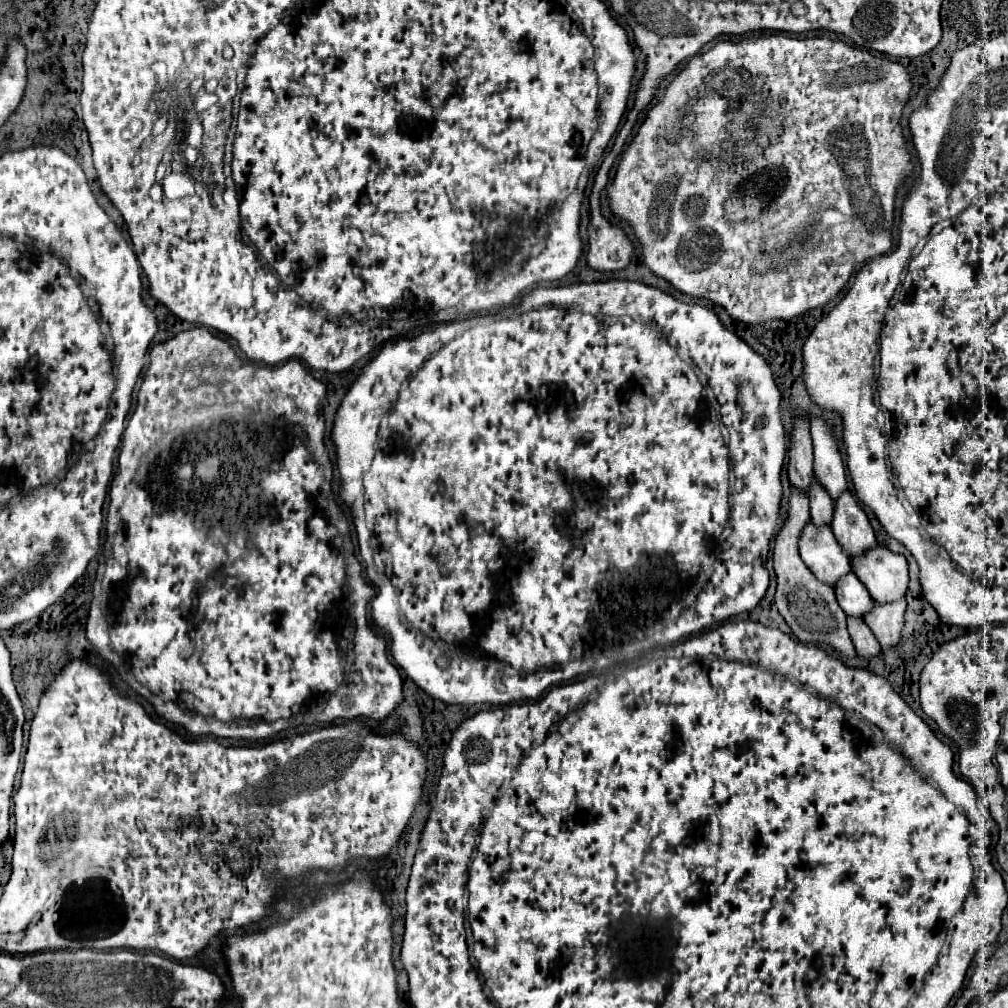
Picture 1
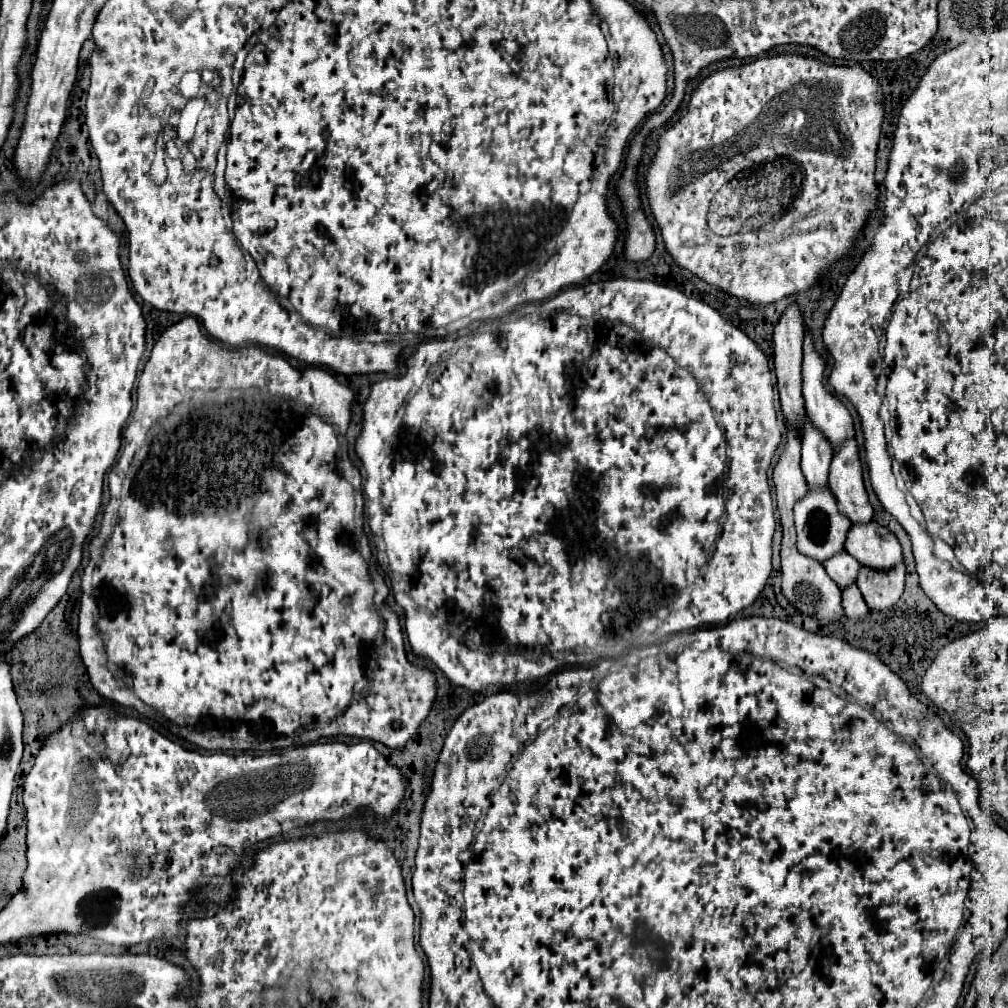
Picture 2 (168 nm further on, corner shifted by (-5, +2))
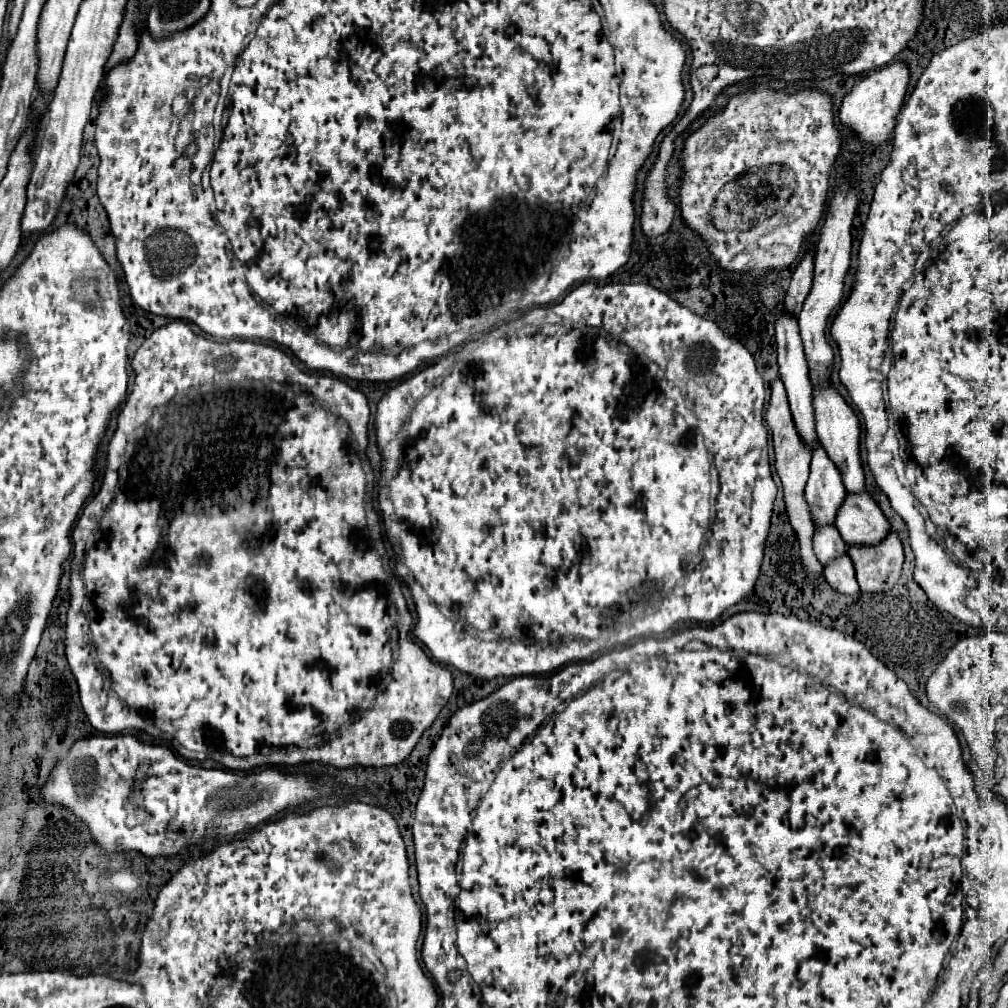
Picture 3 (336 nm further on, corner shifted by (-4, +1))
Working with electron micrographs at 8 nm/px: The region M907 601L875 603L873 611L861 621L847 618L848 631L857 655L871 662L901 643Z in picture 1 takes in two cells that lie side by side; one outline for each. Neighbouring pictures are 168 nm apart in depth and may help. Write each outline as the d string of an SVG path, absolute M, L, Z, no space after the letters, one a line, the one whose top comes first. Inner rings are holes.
M905 600L889 604L875 603L873 611L863 619L876 636L883 652L894 650L901 643L906 611Z
M847 618L847 622L848 631L854 642L857 655L860 655L862 659L868 662L878 659L883 649L881 649L876 636L872 633L870 627L866 625L865 621L856 621L854 618Z

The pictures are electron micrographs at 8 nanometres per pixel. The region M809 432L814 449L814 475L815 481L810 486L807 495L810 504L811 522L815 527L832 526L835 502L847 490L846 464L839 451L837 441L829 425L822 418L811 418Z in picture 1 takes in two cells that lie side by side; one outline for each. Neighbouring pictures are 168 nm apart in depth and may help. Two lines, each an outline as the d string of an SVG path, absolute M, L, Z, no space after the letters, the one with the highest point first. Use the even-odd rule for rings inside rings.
M811 418L809 432L814 449L814 475L836 502L847 490L846 464L829 425L822 418Z
M815 480L810 486L807 498L809 498L812 524L815 527L832 526L835 502L821 487L819 481Z

